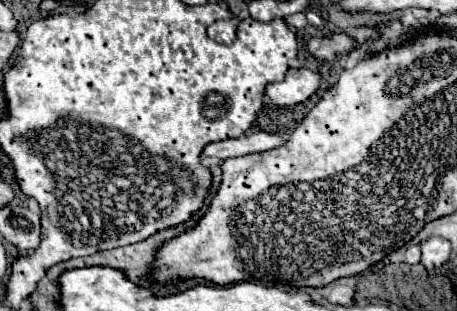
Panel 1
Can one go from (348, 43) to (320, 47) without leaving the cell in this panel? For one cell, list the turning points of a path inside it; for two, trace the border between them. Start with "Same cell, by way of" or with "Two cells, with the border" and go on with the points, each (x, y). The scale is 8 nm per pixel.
Same cell, by way of (334, 46)

